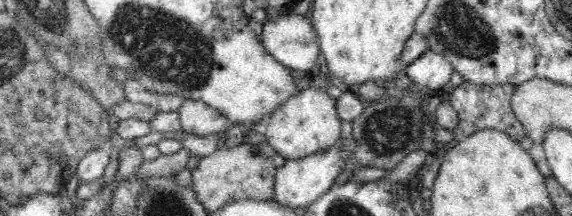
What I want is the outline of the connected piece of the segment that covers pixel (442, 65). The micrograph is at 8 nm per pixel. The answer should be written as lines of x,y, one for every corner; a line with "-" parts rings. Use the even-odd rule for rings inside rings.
426,50
420,57
412,60
403,71
414,83
426,85
434,93
450,81
452,64
442,55

